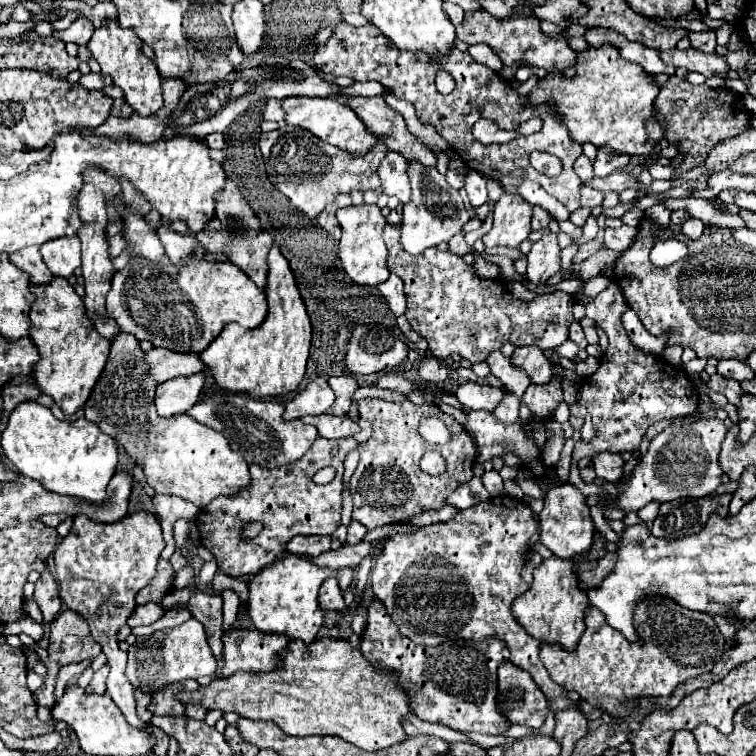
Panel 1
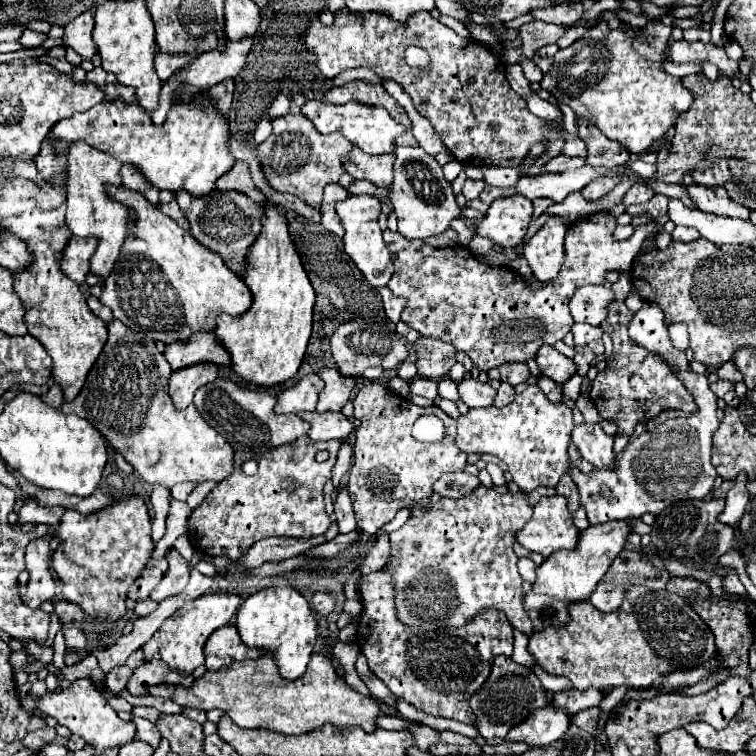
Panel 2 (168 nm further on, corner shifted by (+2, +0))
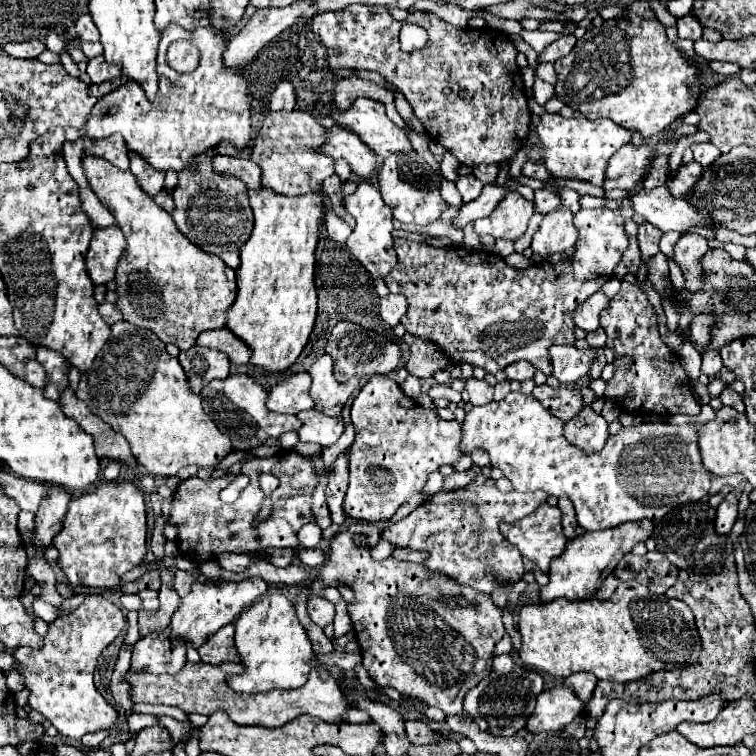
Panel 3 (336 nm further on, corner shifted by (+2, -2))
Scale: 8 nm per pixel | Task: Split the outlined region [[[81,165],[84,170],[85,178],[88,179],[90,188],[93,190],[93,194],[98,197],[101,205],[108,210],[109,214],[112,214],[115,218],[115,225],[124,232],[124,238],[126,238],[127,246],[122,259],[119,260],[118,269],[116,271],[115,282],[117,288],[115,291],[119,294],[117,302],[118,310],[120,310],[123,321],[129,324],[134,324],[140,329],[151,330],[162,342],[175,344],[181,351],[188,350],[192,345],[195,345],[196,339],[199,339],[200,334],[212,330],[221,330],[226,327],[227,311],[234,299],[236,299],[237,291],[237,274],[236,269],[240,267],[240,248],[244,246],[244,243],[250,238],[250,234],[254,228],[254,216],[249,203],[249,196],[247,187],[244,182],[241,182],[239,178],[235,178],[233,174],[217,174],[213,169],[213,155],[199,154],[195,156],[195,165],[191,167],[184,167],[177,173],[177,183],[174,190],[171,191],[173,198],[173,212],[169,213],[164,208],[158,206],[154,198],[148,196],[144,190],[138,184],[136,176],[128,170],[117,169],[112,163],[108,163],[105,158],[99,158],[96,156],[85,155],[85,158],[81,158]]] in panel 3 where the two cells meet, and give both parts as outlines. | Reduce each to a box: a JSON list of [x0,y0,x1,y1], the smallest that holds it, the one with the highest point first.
[[171,155,254,268],[81,155,236,351]]

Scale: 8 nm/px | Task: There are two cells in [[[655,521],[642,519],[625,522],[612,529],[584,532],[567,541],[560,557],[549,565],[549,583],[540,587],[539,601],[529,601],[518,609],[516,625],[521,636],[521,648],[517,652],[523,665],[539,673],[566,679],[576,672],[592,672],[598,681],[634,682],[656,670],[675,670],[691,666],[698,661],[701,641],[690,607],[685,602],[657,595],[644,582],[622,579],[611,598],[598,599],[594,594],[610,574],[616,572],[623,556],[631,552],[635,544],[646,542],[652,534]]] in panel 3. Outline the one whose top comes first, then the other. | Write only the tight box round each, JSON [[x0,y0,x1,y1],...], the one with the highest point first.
[[540,519,655,602],[516,579,701,682]]

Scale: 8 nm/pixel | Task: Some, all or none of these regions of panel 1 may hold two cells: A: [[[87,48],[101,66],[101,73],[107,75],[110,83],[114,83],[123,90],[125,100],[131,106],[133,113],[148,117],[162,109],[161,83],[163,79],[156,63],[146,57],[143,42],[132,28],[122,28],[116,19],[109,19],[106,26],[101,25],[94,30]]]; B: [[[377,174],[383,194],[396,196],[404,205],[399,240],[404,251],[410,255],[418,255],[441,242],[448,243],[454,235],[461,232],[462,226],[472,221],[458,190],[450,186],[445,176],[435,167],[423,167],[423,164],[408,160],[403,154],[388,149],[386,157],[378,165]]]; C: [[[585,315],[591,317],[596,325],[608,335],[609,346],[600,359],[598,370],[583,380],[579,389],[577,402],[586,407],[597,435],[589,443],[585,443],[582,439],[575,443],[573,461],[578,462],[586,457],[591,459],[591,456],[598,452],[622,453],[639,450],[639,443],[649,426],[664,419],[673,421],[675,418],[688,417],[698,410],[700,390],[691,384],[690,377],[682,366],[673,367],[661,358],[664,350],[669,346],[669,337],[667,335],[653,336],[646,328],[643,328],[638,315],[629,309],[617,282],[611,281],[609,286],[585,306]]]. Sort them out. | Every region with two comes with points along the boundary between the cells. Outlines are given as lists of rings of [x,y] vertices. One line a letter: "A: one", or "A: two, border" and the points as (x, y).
A: one
B: two, border (409, 160), (406, 173), (410, 184), (410, 196), (402, 204)
C: two, border (628, 309), (621, 316), (621, 324), (625, 329), (626, 335), (638, 348), (660, 357)

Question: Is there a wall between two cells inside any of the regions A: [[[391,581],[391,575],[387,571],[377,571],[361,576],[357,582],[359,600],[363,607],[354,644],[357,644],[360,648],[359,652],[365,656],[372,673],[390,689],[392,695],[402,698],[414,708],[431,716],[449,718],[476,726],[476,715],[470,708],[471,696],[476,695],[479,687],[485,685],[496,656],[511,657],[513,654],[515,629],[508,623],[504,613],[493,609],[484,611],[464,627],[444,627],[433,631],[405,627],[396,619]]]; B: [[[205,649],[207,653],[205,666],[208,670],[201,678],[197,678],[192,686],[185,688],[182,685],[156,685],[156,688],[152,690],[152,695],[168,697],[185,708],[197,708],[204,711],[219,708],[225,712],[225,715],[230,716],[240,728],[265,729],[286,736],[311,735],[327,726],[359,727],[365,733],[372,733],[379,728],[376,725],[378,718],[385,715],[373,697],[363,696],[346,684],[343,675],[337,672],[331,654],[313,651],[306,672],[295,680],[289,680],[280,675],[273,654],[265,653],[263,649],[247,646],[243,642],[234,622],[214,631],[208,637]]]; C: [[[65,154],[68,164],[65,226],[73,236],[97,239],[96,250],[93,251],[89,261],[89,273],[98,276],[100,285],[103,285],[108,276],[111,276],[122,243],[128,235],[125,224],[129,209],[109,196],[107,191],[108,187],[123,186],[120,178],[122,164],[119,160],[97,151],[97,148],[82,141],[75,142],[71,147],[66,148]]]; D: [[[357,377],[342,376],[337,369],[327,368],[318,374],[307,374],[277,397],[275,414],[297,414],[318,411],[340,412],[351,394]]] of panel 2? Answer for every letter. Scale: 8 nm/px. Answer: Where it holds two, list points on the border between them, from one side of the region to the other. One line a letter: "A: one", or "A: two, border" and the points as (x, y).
A: one
B: two, border (264, 652), (258, 657), (246, 658), (215, 670), (208, 670)
C: one
D: two, border (316, 375), (324, 384), (319, 393), (316, 410)

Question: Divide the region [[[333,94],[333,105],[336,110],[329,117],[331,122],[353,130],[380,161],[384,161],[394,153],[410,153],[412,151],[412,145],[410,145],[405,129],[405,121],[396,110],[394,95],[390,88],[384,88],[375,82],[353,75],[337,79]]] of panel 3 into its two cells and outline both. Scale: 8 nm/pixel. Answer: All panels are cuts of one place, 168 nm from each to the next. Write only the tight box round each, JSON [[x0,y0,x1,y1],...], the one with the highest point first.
[[333,75,405,129],[329,97,412,161]]

